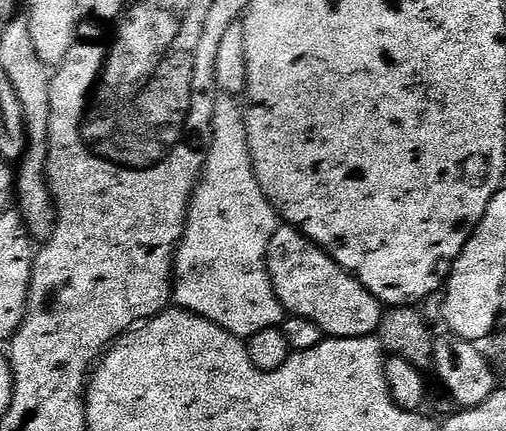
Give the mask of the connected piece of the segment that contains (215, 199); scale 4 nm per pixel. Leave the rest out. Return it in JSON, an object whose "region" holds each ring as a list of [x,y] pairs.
{"region":[[[217,94],[212,118],[212,146],[200,171],[200,181],[188,205],[188,223],[184,236],[176,248],[174,268],[174,303],[177,308],[200,315],[206,321],[226,329],[245,341],[262,329],[280,327],[286,318],[284,306],[274,293],[268,272],[268,246],[278,226],[278,216],[272,202],[262,193],[254,173],[252,154],[248,144],[248,120],[241,100],[235,96]]]}

